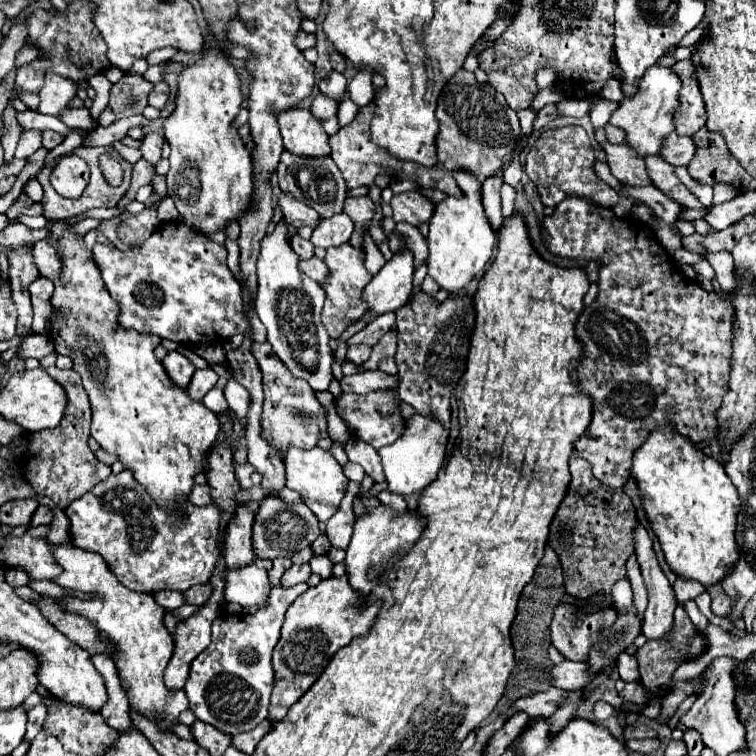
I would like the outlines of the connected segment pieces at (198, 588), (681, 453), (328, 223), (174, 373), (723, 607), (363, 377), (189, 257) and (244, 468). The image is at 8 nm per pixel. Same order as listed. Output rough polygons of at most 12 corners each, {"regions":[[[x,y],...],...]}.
{"regions":[[[196,584],[184,592],[186,604],[204,606],[210,584]],[[674,430],[636,450],[642,506],[680,578],[718,584],[740,556],[740,498]],[[340,212],[312,230],[314,246],[342,246],[352,236],[352,220]],[[180,352],[162,360],[168,376],[186,388],[194,364]],[[726,594],[712,600],[712,612],[716,616],[726,616],[732,610]],[[360,372],[340,380],[342,392],[396,390],[398,376]],[[164,222],[94,262],[120,324],[182,346],[252,336],[226,248]],[[234,460],[236,480],[242,488],[252,486],[252,464],[238,464]]]}

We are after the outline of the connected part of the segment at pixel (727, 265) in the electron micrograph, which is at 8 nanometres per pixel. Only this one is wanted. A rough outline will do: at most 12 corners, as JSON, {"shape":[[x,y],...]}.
{"shape":[[730,252],[708,253],[706,260],[716,272],[726,298],[736,286]]}

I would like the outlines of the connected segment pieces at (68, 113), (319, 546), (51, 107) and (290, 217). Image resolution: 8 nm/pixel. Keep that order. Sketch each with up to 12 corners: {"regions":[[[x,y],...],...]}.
{"regions":[[[68,108],[60,114],[68,128],[92,128],[88,108]],[[321,534],[311,545],[313,556],[326,554],[331,547]],[[46,70],[38,112],[58,116],[76,96],[76,82]],[[280,194],[284,222],[302,228],[318,224],[318,212],[292,194]]]}

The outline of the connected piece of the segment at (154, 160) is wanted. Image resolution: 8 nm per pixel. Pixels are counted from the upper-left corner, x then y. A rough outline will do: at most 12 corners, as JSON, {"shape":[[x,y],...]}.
{"shape":[[150,132],[140,152],[150,164],[158,164],[164,138]]}

